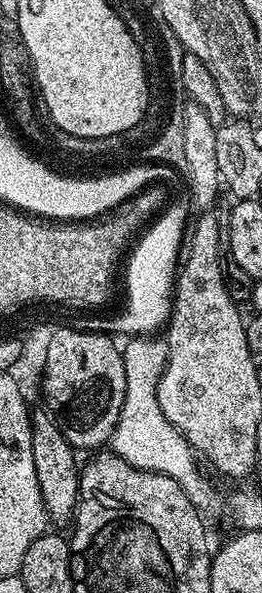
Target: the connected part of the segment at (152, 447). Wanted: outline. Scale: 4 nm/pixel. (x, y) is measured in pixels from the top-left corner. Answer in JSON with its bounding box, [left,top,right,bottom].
[110,337,220,513]

